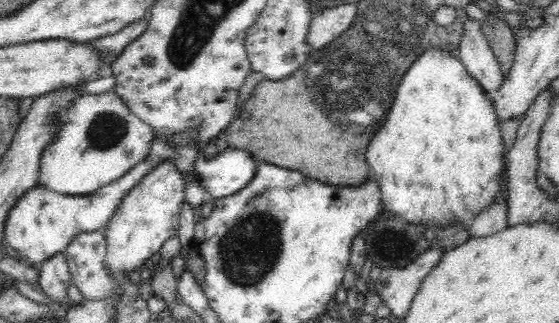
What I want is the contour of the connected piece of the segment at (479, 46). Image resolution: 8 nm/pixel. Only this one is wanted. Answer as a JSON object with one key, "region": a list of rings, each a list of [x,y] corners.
{"region":[[[468,17],[462,31],[458,48],[462,65],[486,94],[498,91],[503,84],[504,75],[500,71],[501,66],[494,57],[489,40],[480,29],[480,23]]]}

